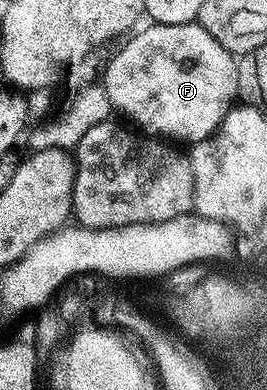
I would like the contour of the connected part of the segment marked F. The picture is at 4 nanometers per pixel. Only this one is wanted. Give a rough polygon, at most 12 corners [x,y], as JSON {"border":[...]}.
{"border":[[150,22],[100,81],[145,135],[199,144],[239,95],[197,22]]}

